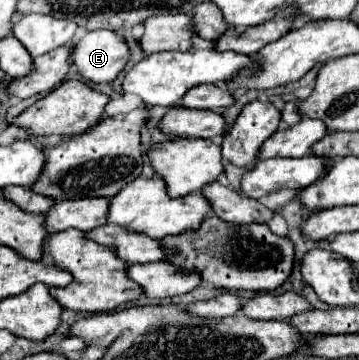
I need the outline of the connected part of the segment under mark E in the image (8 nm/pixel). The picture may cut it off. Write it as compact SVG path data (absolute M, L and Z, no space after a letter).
M89 31L71 47L71 65L91 83L113 81L129 61L129 49L115 31Z

